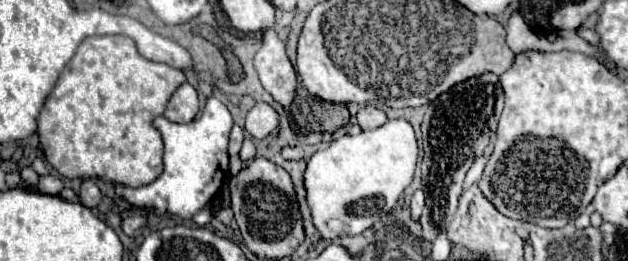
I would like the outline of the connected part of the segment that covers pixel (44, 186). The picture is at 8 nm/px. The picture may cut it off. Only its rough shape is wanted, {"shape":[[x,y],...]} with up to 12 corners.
{"shape":[[40,176],[38,190],[58,194],[64,184],[56,176]]}

